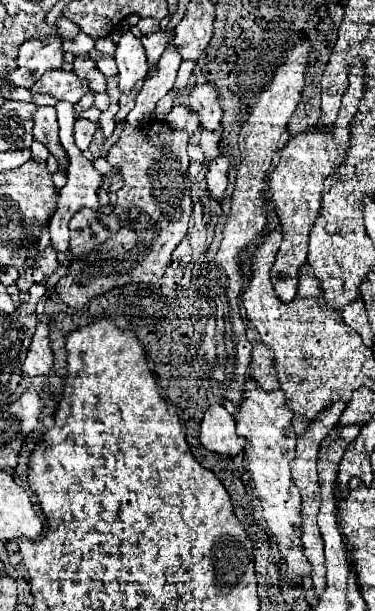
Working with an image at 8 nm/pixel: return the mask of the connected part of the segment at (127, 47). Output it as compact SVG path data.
M125 31L121 35L115 51L115 61L119 67L119 89L123 93L129 93L135 87L135 83L145 79L149 73L145 47L131 31Z

